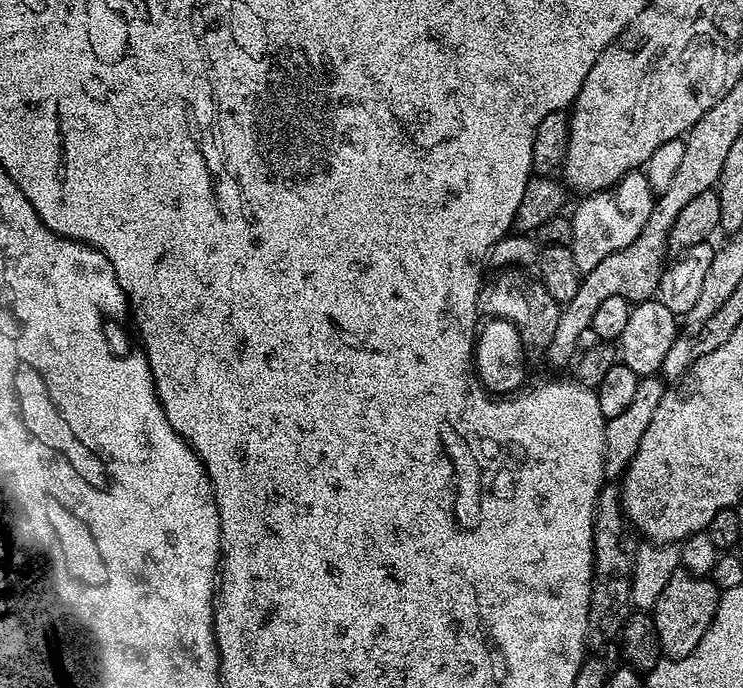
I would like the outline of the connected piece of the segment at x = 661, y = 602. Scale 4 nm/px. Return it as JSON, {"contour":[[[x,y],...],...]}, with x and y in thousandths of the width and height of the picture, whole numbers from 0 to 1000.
{"contour":[[[911,828],[902,846],[896,846],[896,858],[891,858],[875,894],[886,916],[888,946],[898,958],[918,956],[945,933],[945,922],[950,922],[950,916],[956,916],[956,904],[961,904],[970,859],[962,843],[953,837],[935,837],[922,828]]]}

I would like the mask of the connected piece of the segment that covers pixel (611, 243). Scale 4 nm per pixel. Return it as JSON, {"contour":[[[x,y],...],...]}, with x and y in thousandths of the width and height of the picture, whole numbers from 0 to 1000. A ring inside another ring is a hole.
{"contour":[[[861,247],[845,250],[828,270],[813,279],[799,279],[785,286],[786,291],[775,302],[775,310],[769,310],[770,352],[769,363],[773,369],[773,387],[778,387],[782,398],[794,395],[810,381],[810,375],[821,375],[832,363],[848,358],[859,340],[864,340],[864,328],[869,328],[869,317],[875,317],[875,305],[880,295],[880,278],[871,262],[868,251]]]}

